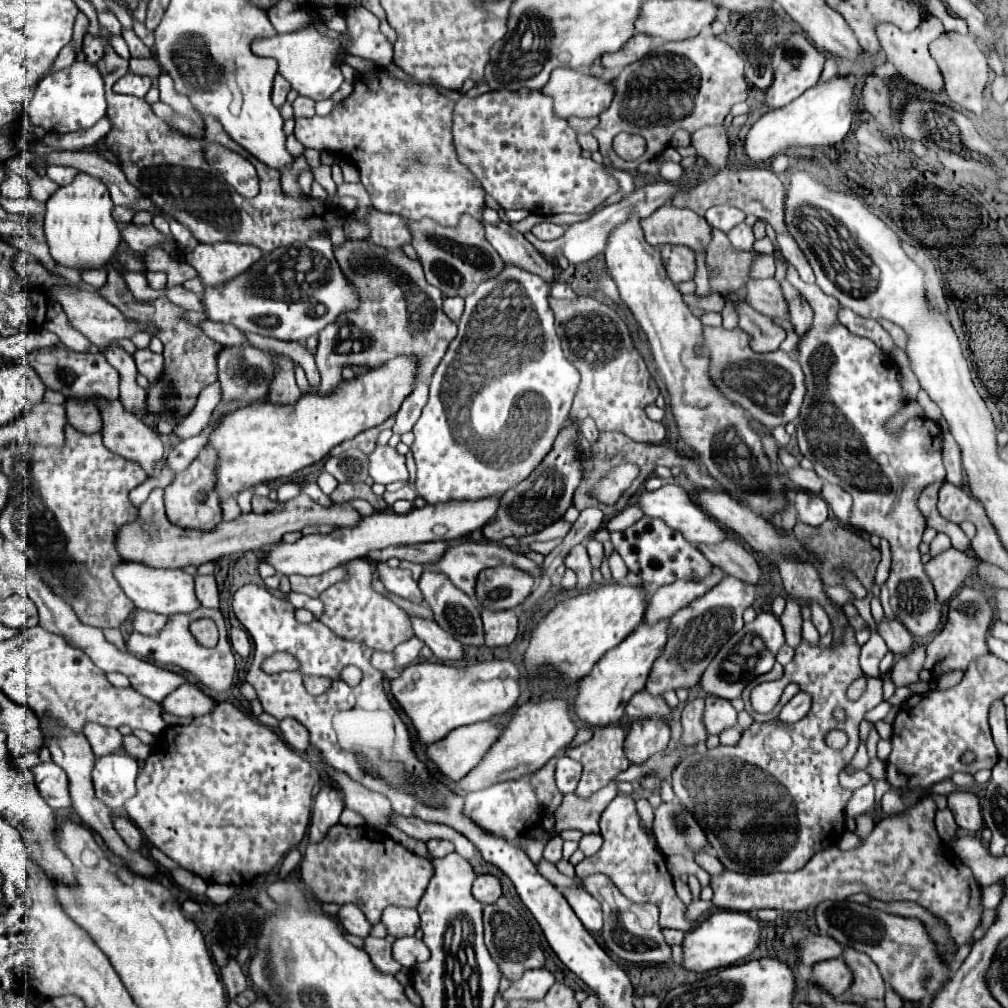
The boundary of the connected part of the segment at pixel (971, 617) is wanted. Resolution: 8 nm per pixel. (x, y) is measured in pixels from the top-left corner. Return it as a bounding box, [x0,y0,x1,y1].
[920,588,992,682]

